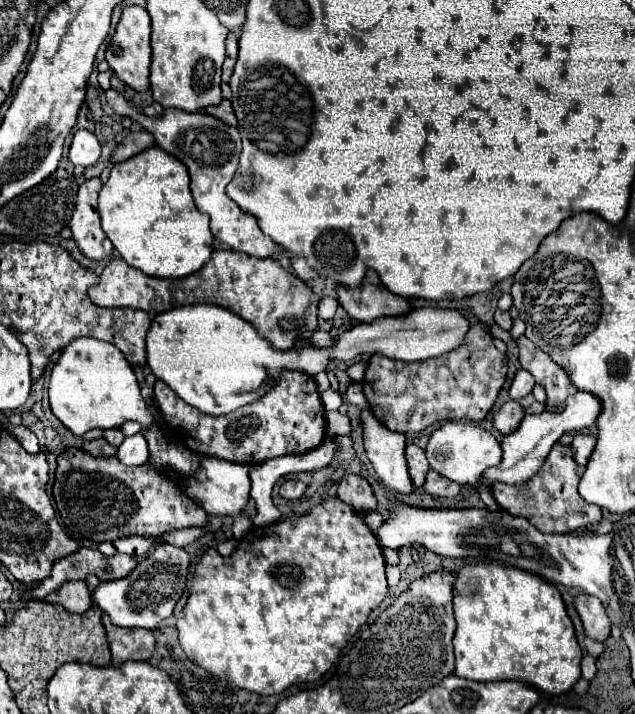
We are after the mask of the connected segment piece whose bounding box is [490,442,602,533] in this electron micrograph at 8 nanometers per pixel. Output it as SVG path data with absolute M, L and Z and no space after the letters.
M557 442L550 449L540 471L526 483L528 485L526 493L520 491L520 485L506 483L492 483L490 489L494 499L504 511L508 511L510 515L526 517L542 533L570 533L578 527L592 527L602 519L602 509L586 503L578 493L578 481L582 471L584 467L574 463L570 447Z

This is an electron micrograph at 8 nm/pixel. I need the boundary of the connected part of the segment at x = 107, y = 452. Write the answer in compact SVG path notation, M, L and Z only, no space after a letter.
M104 437L94 439L94 441L86 441L82 449L88 451L90 455L94 455L94 457L110 457L110 455L116 455L116 451L118 451L118 449L112 447Z

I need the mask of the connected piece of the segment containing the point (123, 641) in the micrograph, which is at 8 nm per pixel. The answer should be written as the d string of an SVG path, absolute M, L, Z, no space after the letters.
M102 617L106 637L110 643L112 651L112 665L118 667L124 661L148 661L156 641L152 631L148 629L124 629L124 627L114 627L110 619Z

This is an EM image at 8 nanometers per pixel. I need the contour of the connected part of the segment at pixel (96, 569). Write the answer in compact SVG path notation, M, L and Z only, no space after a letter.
M82 547L80 551L72 553L70 557L60 559L52 567L52 575L44 579L38 587L26 591L26 595L32 595L36 599L44 599L46 593L56 591L62 583L72 579L86 579L88 573L94 573L100 581L116 581L128 577L134 567L138 565L136 557L116 553L112 557L102 555L98 549Z

